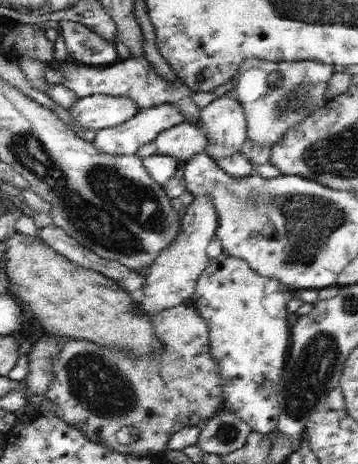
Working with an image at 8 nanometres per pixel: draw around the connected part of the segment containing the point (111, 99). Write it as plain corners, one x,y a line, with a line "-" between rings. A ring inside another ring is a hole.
93,93
79,99
72,109
72,119
93,130
121,125
140,110
137,99
127,94

